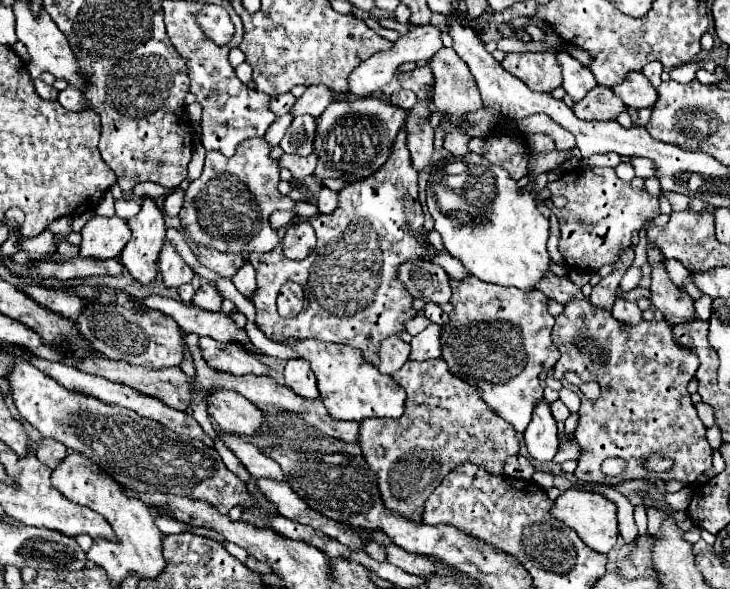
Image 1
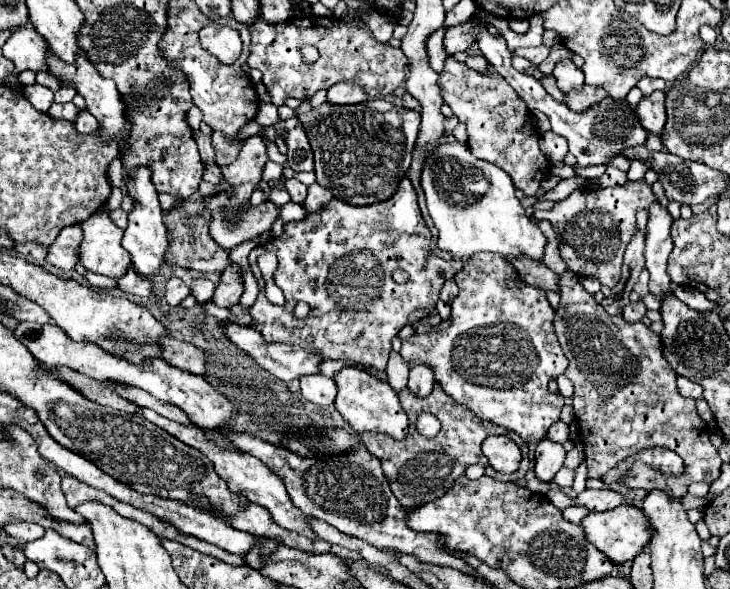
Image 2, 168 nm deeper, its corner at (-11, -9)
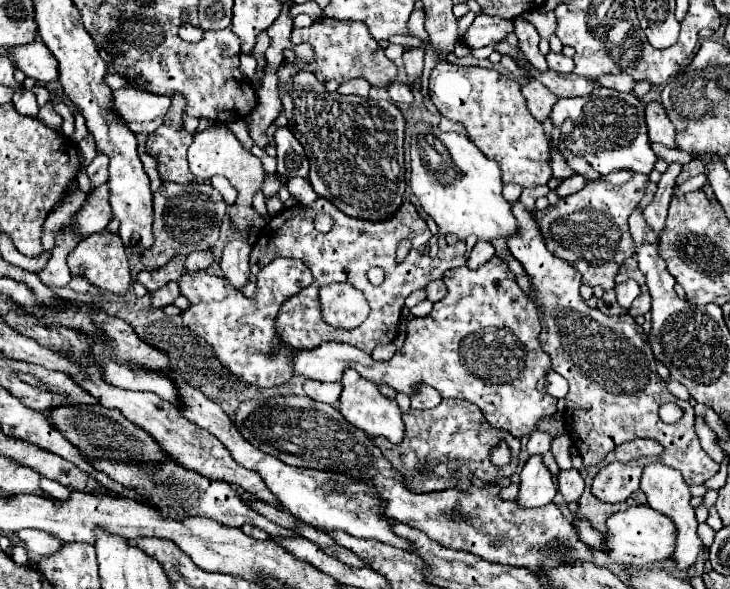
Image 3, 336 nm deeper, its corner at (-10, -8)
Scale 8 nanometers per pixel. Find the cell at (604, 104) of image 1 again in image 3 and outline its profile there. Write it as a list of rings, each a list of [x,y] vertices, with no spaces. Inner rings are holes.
[[[500,42],[494,46],[496,52],[500,54],[508,54],[528,78],[534,78],[538,82],[542,82],[552,94],[556,94],[558,98],[574,98],[574,96],[586,96],[590,94],[590,90],[594,90],[594,80],[590,78],[574,78],[574,74],[560,74],[554,70],[546,70],[540,72],[534,66],[530,66],[530,62],[526,60],[526,56],[522,54],[522,50],[518,46],[512,46],[508,42]]]

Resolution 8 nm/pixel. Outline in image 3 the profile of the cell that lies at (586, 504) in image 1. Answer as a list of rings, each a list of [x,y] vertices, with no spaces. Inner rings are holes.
[[[634,506],[628,508],[626,512],[612,514],[606,524],[608,524],[608,532],[606,532],[608,556],[618,564],[644,566],[644,564],[668,560],[674,554],[676,526],[668,516],[662,516],[650,506]]]

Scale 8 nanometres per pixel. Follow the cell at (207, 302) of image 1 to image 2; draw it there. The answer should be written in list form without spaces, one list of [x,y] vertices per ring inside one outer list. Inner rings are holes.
[[[235,265],[235,267],[229,267],[227,271],[223,271],[221,283],[215,287],[211,301],[217,307],[231,309],[235,303],[239,303],[241,293],[243,293],[243,273],[241,273],[241,267]]]

